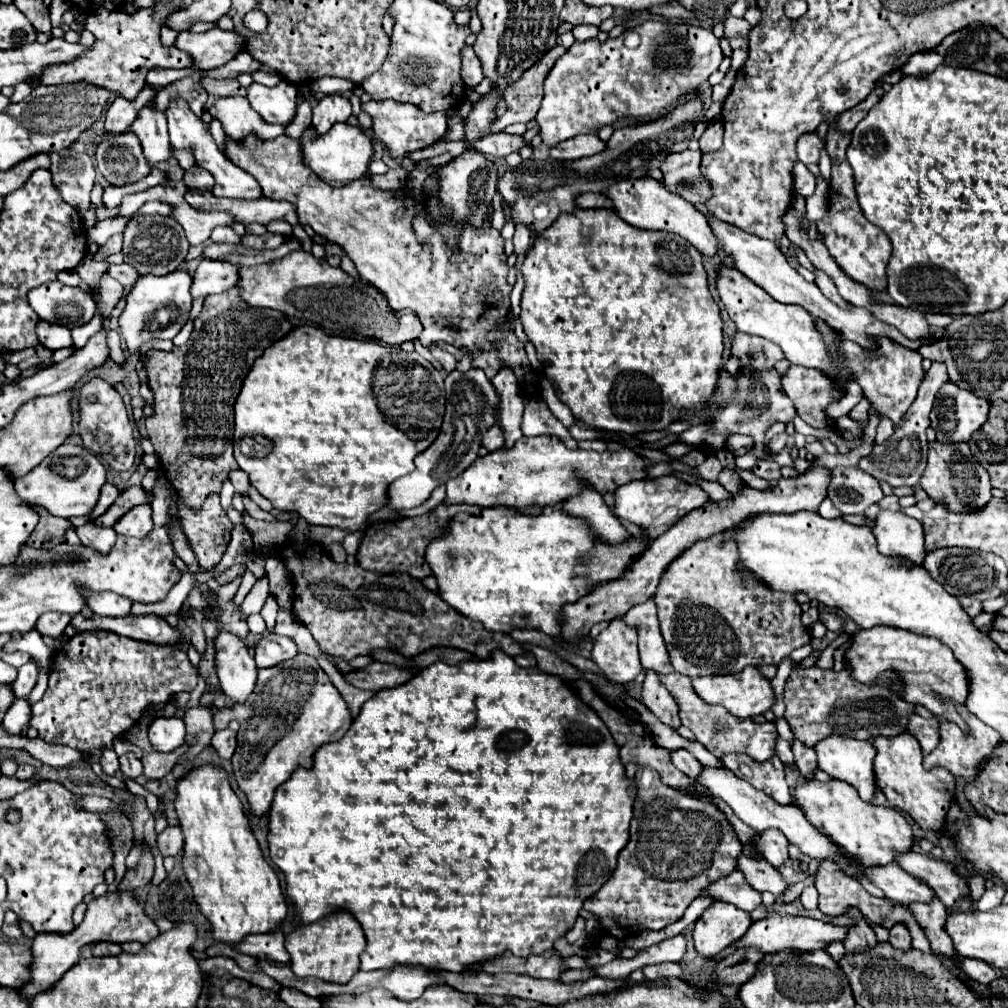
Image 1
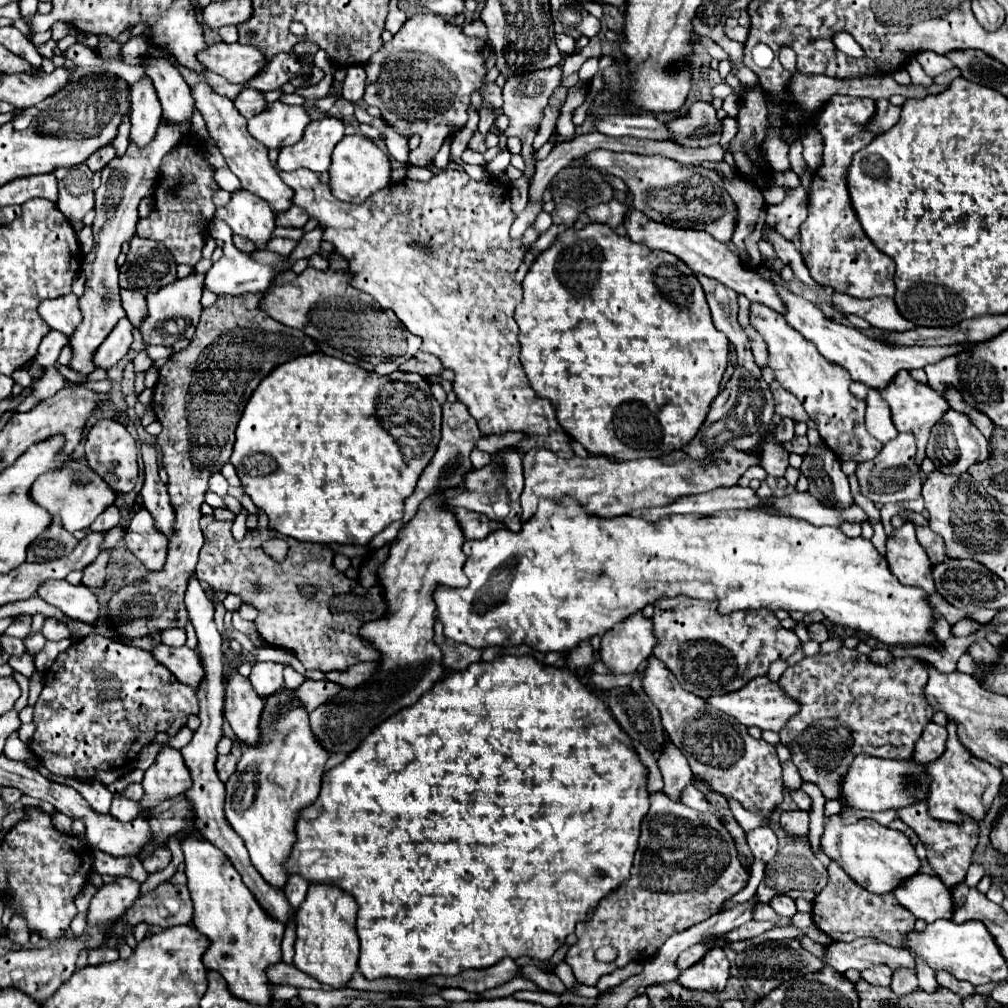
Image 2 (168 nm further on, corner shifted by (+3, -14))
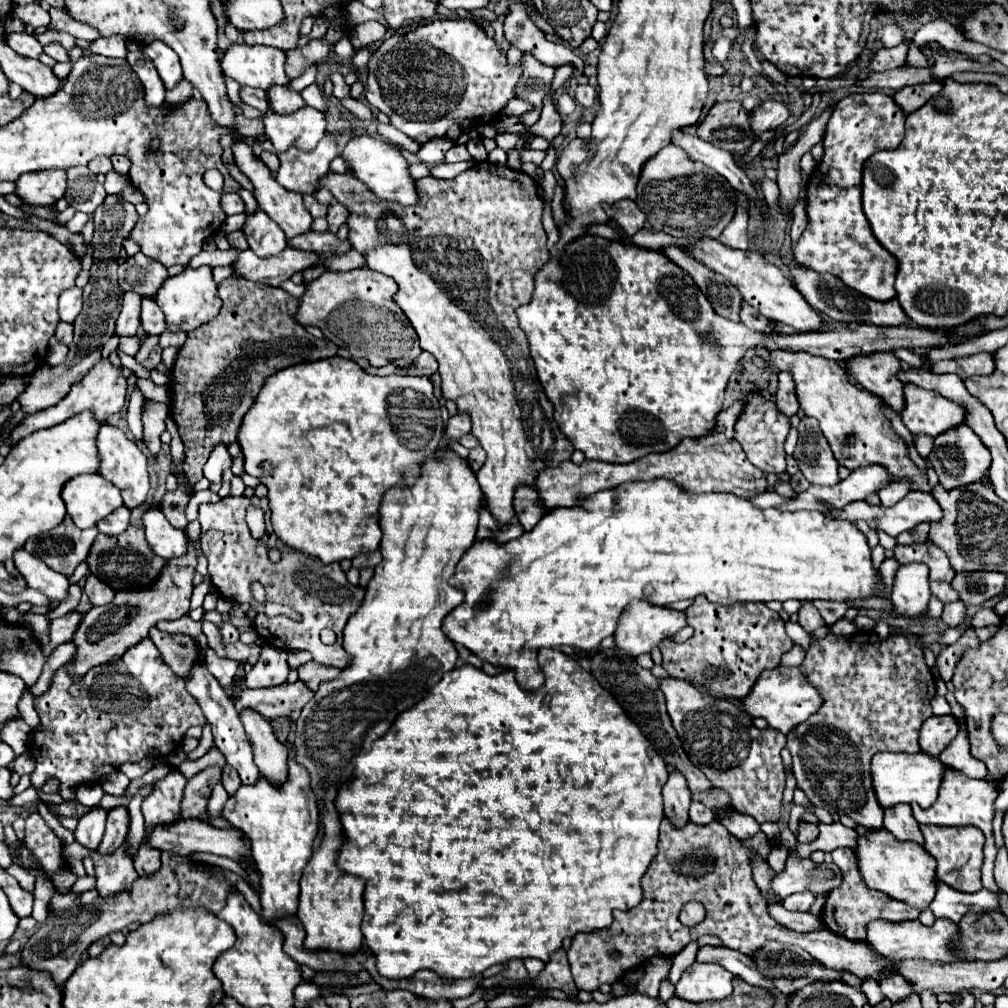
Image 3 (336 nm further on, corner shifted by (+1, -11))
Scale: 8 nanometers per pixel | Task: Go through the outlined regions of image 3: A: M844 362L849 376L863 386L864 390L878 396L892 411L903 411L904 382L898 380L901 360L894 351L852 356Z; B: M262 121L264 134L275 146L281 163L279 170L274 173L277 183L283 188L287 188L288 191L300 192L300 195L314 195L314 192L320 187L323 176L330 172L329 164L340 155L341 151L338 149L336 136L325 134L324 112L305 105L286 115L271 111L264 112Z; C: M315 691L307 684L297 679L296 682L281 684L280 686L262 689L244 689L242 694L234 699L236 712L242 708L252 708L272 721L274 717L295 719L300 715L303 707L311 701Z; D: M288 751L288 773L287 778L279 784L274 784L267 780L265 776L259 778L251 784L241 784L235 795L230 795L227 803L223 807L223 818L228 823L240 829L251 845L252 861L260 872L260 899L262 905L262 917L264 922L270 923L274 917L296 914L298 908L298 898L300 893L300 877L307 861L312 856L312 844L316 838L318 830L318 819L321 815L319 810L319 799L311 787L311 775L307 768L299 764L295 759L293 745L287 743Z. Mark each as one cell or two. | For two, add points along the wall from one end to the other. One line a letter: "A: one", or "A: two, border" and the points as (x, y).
A: one
B: two, border (325, 134), (314, 148), (308, 151), (291, 146), (287, 150), (277, 153)
C: one
D: one

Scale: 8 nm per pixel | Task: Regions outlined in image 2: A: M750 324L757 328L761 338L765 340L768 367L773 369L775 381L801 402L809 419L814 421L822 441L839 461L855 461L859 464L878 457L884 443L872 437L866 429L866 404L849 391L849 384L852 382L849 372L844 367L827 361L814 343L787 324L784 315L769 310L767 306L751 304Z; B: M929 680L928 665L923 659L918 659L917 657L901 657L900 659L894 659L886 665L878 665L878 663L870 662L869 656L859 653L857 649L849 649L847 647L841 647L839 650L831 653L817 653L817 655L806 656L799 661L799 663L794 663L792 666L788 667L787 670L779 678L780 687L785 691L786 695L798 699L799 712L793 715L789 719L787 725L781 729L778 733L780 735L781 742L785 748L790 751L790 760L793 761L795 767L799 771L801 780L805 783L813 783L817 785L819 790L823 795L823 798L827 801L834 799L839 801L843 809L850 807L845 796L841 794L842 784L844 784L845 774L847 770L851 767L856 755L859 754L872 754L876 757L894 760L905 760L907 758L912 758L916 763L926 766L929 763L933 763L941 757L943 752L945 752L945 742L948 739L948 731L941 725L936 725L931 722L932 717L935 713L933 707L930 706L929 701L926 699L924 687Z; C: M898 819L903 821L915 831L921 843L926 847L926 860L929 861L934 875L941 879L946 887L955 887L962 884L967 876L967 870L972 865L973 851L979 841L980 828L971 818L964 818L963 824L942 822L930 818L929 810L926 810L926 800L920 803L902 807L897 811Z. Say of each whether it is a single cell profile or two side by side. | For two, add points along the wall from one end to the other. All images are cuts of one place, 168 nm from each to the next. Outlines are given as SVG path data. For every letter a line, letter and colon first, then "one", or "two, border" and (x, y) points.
A: one
B: two, border (930, 722), (916, 739), (912, 757)
C: one

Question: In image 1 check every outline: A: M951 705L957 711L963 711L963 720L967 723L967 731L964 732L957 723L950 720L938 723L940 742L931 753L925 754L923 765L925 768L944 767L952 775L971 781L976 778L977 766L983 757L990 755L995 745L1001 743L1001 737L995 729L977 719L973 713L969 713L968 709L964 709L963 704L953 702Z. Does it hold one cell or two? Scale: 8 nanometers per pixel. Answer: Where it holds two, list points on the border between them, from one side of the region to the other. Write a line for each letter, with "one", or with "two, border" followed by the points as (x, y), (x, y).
A: one

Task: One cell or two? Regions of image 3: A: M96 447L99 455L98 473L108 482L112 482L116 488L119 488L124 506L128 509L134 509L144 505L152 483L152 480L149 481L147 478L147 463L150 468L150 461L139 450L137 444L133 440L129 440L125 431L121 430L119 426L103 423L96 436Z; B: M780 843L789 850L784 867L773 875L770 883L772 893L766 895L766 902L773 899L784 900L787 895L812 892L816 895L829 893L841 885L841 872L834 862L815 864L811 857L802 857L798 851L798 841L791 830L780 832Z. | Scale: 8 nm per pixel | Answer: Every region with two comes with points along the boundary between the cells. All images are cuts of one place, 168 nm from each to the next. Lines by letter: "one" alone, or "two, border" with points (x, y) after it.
A: one
B: one

